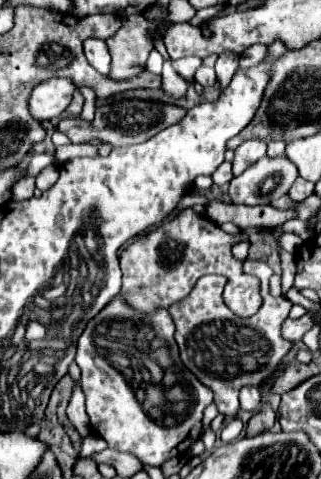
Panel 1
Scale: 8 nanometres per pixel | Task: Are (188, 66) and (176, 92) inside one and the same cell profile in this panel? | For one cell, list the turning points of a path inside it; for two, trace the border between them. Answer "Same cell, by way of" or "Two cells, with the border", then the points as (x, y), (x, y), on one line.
Two cells, with the border (172, 61), (173, 70), (175, 70), (175, 72), (179, 76), (181, 76), (183, 80), (186, 80), (189, 83)

